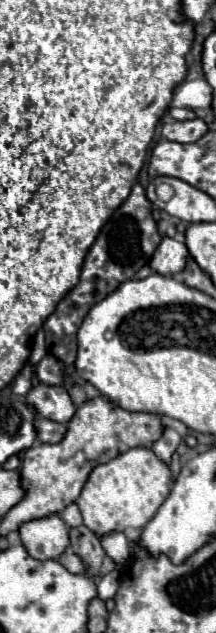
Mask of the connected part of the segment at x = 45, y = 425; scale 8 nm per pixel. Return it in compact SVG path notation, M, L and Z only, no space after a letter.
M34 418L34 428L38 430L38 440L48 442L48 444L60 442L66 434L64 424L58 424L58 422L48 420L48 418Z

